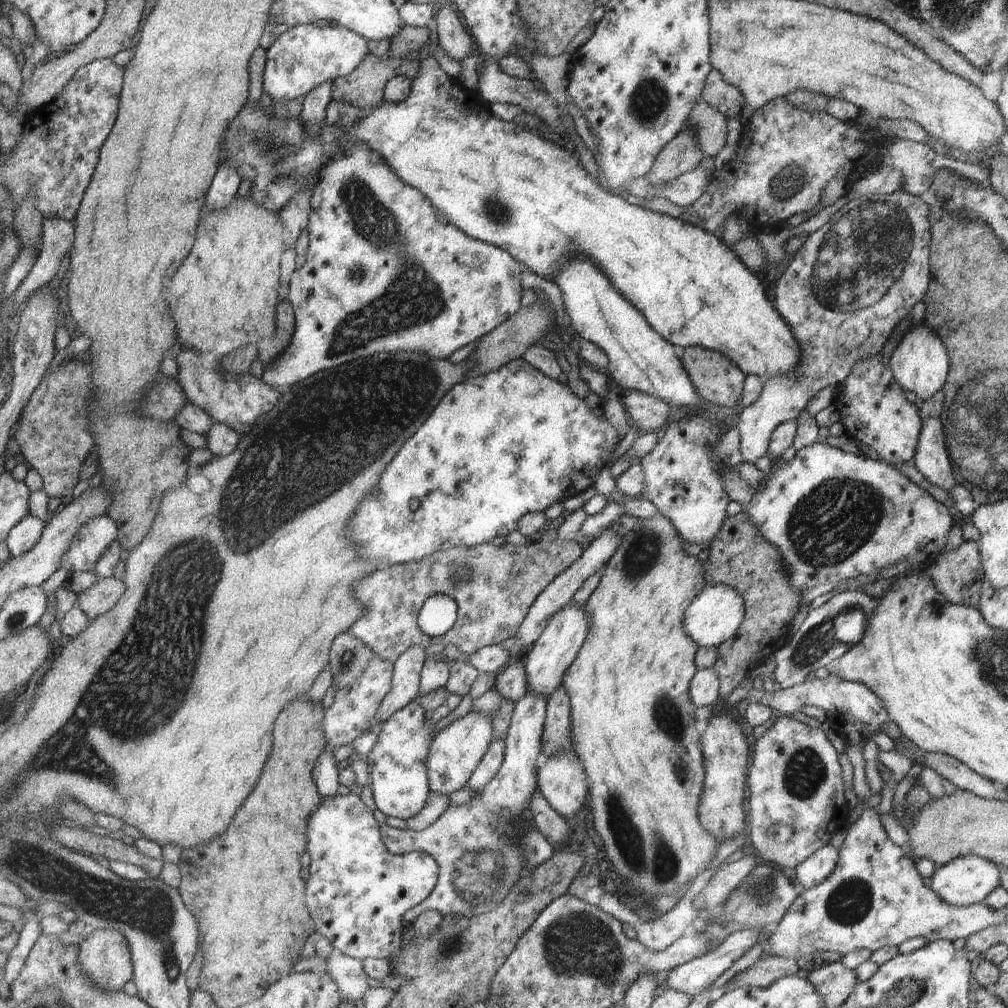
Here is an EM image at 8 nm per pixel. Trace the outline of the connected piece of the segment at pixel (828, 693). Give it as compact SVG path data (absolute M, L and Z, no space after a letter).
M829 674L824 680L815 679L812 682L804 681L800 685L789 687L788 689L780 689L770 693L764 689L751 689L746 694L747 702L759 703L768 706L771 710L779 712L781 715L791 716L799 711L801 706L816 706L823 710L831 730L840 735L845 741L845 756L852 766L852 789L857 799L861 799L869 804L869 807L877 801L877 797L870 795L869 786L865 781L863 772L863 761L860 761L860 754L863 747L863 740L877 731L882 732L882 726L889 721L889 717L883 708L881 700L876 694L869 690L866 686L851 681L841 680L835 675Z

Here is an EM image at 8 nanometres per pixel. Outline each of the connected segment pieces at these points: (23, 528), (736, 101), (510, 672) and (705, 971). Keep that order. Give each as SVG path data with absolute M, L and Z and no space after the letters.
M27 515L6 538L13 557L29 552L41 540L46 523L41 517Z
M714 68L705 77L701 99L723 116L739 112L744 103L742 94L727 84Z
M518 659L513 660L496 676L495 689L511 702L525 698L529 692L526 666Z
M748 929L729 932L717 948L669 971L664 986L694 997L697 992L709 987L717 976L753 946L758 932Z

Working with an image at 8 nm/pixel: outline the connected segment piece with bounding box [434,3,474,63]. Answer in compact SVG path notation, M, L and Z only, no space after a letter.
M444 3L443 7L437 10L434 23L440 36L438 46L450 58L460 63L471 54L474 38L465 30L459 14L453 8Z

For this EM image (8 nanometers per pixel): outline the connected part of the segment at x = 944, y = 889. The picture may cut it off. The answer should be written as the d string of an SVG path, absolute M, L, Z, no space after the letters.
M962 856L954 858L942 864L931 876L929 888L939 900L951 906L966 907L975 903L981 903L998 885L999 875L1002 869L996 867L988 860L976 856Z

